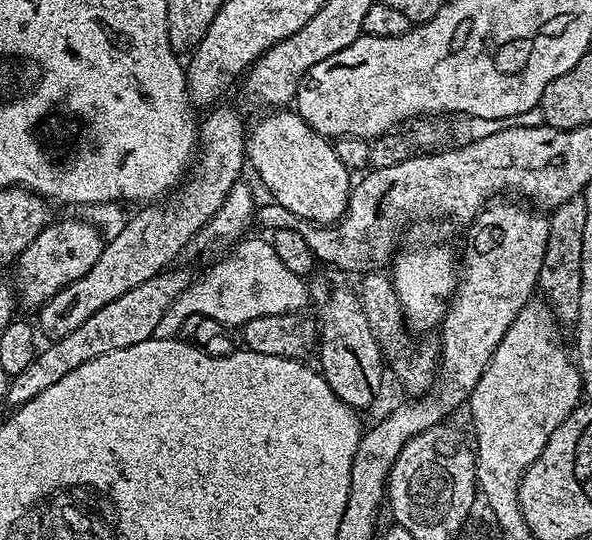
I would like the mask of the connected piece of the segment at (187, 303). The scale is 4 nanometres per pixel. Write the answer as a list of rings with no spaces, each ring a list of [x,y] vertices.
[[[250,235],[238,240],[228,249],[222,260],[209,268],[206,276],[192,281],[181,296],[171,302],[170,309],[163,314],[153,332],[158,340],[171,340],[180,333],[183,322],[191,314],[207,314],[226,326],[244,326],[251,318],[267,318],[267,314],[300,313],[310,307],[309,286],[306,277],[295,274],[275,254],[268,239]]]

